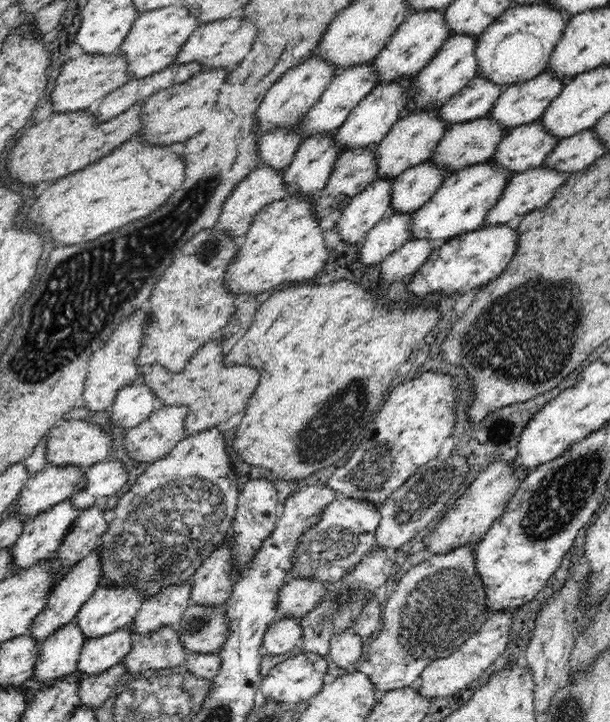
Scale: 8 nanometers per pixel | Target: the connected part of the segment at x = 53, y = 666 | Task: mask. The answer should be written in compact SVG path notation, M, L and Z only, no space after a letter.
M74 618L42 640L34 668L34 675L42 680L42 685L78 669L78 658L86 639L80 623Z

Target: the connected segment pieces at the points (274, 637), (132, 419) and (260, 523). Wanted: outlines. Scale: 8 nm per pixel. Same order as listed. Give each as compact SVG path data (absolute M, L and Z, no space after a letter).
M282 617L274 621L264 634L264 646L269 649L270 654L278 655L296 648L300 638L304 636L299 617Z
M138 379L125 384L110 407L114 426L125 430L140 424L161 406L158 394L146 383Z
M263 477L250 479L243 484L238 497L235 518L231 525L232 530L230 530L232 541L235 544L234 571L238 571L238 574L247 567L253 555L260 550L262 541L272 532L281 511L280 494L273 481Z

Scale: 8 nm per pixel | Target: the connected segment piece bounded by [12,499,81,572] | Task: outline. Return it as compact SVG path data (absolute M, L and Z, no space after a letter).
M68 499L28 517L23 534L12 547L14 572L54 556L80 513Z

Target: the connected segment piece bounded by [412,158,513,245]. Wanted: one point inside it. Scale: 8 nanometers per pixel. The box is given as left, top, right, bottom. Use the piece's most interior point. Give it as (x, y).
(462, 202)

